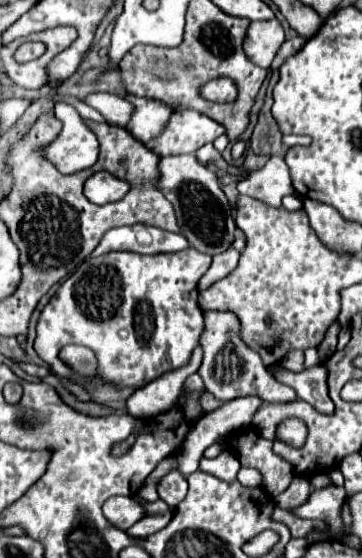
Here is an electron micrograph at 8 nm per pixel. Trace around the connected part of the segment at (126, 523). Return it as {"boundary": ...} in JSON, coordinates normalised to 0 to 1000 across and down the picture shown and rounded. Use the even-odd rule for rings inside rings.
{"boundary":[[[307,889],[285,903],[290,928],[329,950],[356,950],[401,925],[401,910],[367,889]]]}

